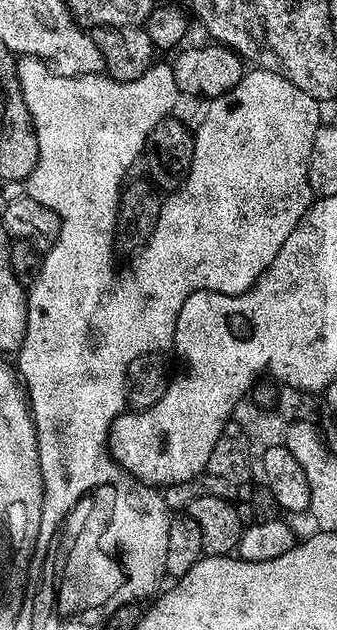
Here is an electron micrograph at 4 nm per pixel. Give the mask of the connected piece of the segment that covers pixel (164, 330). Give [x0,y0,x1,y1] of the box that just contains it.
[17,55,321,613]

